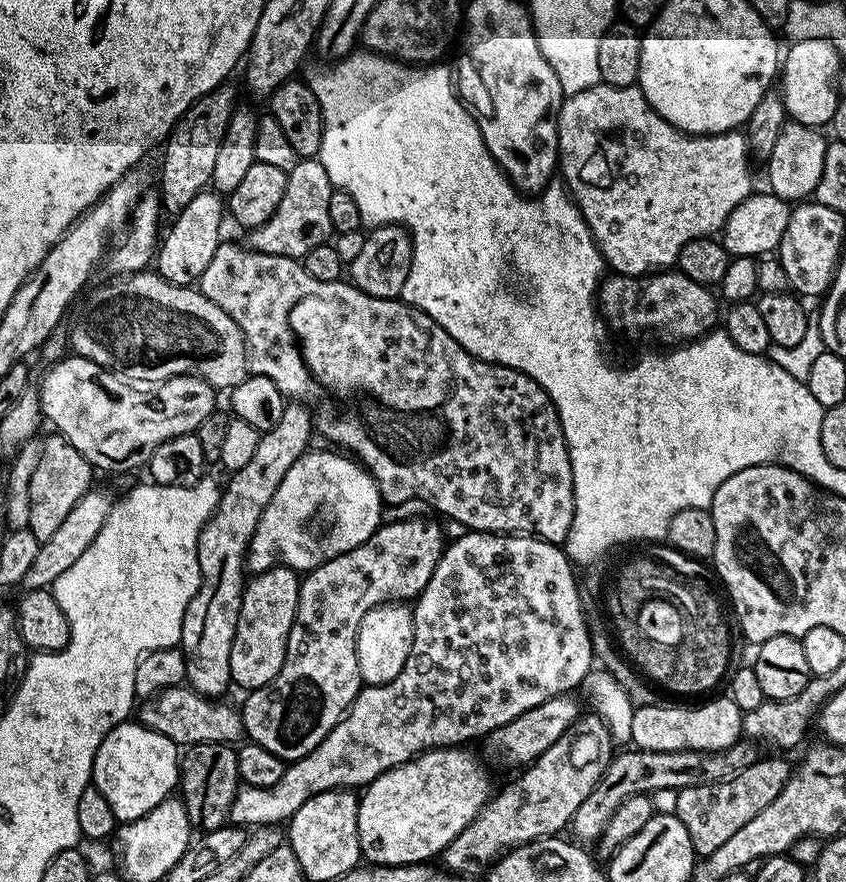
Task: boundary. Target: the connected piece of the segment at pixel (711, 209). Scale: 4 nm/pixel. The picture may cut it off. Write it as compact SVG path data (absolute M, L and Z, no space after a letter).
M601 82L573 96L565 96L556 119L556 129L558 130L558 142L556 143L558 172L559 175L564 175L563 187L578 206L582 218L588 223L588 228L592 231L596 245L600 247L600 255L604 257L607 267L613 273L622 276L640 278L653 270L671 269L676 263L682 246L686 246L686 242L715 237L723 229L726 218L730 218L730 214L736 207L754 192L754 187L752 188L753 161L750 159L748 150L748 138L743 131L719 132L717 136L690 136L687 132L680 132L674 126L670 126L666 118L656 113L650 106L650 102L646 102L638 86L619 88Z

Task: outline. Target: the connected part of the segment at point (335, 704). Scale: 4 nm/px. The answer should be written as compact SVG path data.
M393 519L392 524L381 523L379 530L366 538L362 546L354 546L354 550L325 559L323 564L313 568L301 579L300 601L296 607L282 670L278 670L269 684L251 689L245 695L248 697L244 700L244 708L242 707L244 736L251 743L266 746L270 754L278 754L278 758L285 762L301 760L344 717L362 687L356 649L358 626L362 626L362 618L366 618L366 614L370 614L370 610L377 604L415 601L426 582L430 582L440 556L444 553L446 532L442 524L440 528L441 521L424 519Z

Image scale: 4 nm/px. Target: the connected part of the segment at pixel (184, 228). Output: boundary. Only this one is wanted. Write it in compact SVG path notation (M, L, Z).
M205 190L190 198L173 220L176 221L166 228L159 241L154 268L166 282L192 286L199 281L202 270L206 270L206 265L214 258L214 250L218 250L222 242L220 227L226 221L226 204L215 191Z

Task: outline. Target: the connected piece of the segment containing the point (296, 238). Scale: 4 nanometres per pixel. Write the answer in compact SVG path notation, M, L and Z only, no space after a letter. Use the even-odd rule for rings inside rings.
M319 158L297 159L294 170L287 174L286 194L282 194L278 210L274 210L274 214L270 214L270 218L262 222L262 226L247 233L246 244L262 254L303 258L306 250L314 250L314 246L329 243L333 235L330 222L330 194L334 189L326 174L326 166L322 166Z

